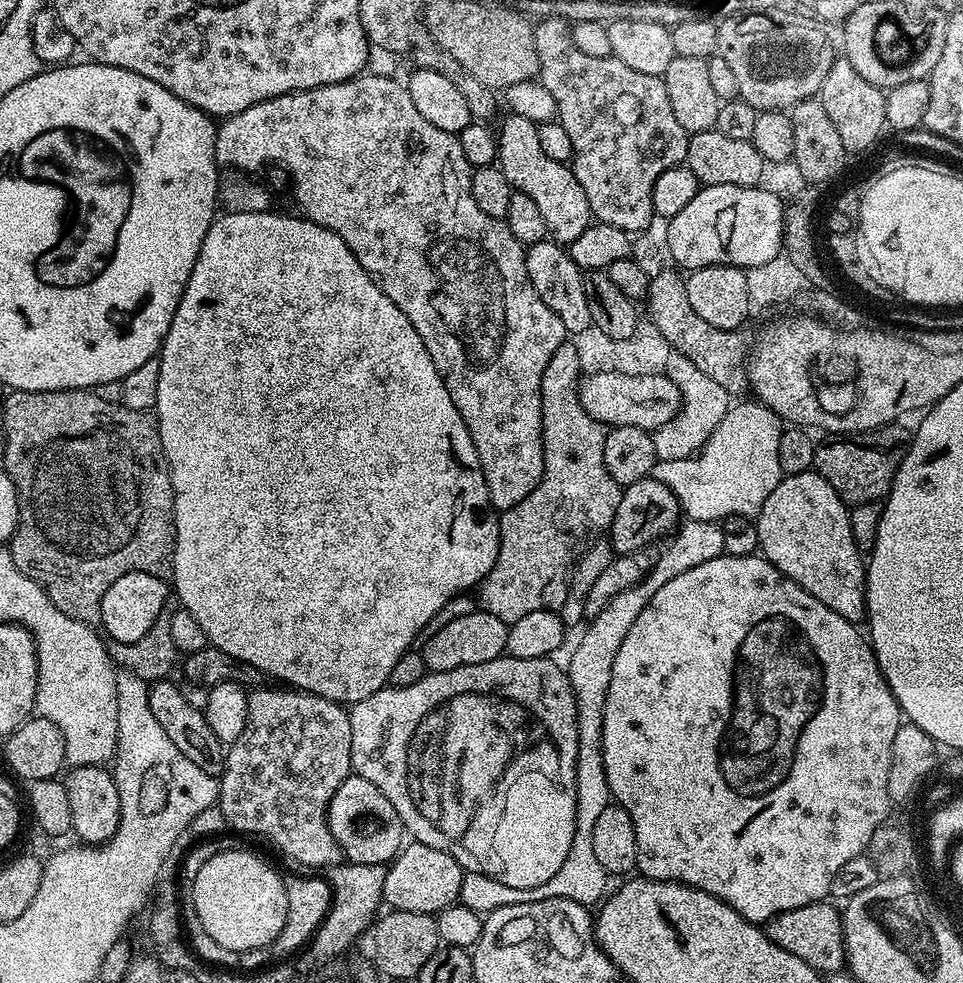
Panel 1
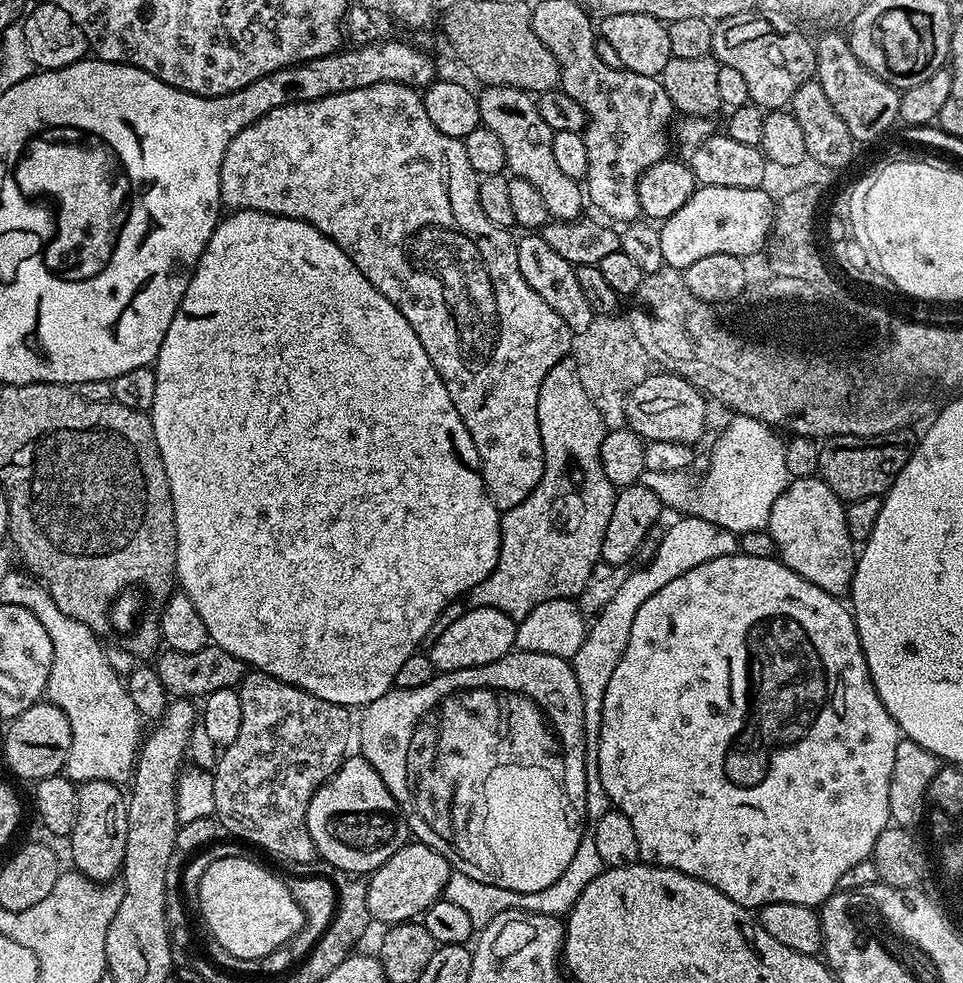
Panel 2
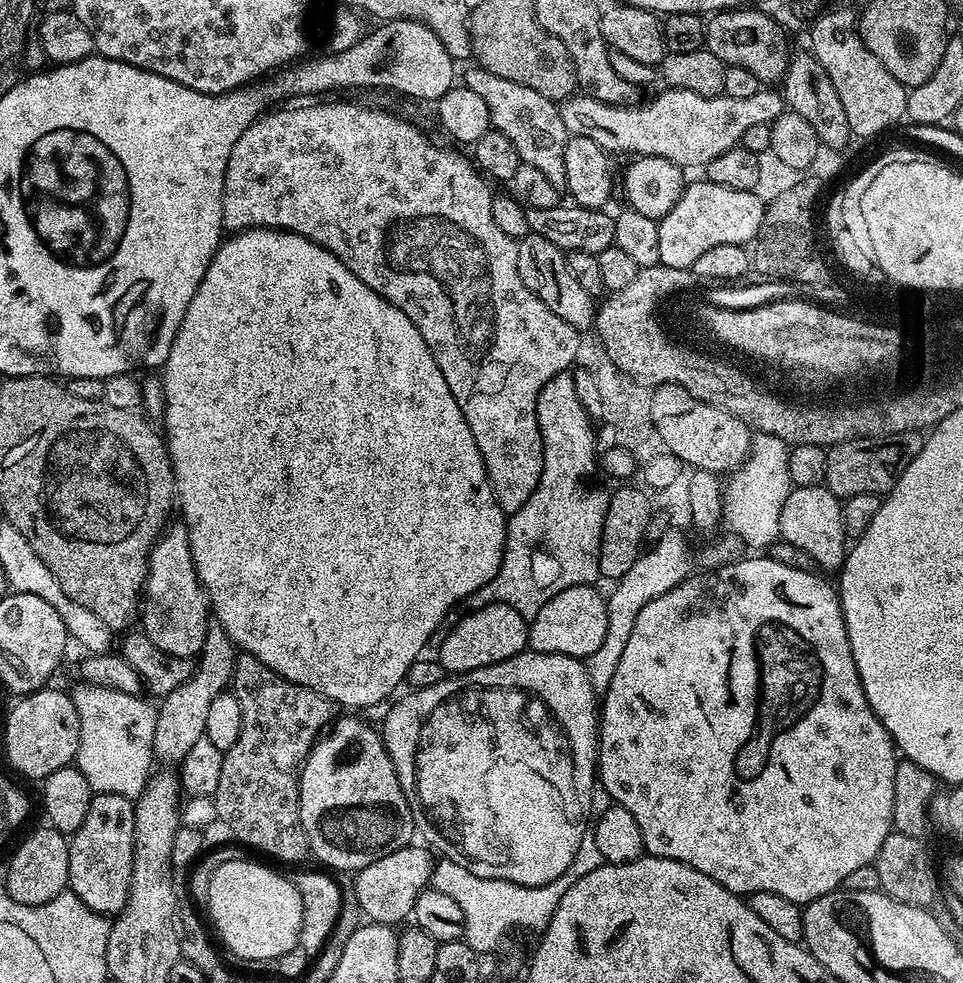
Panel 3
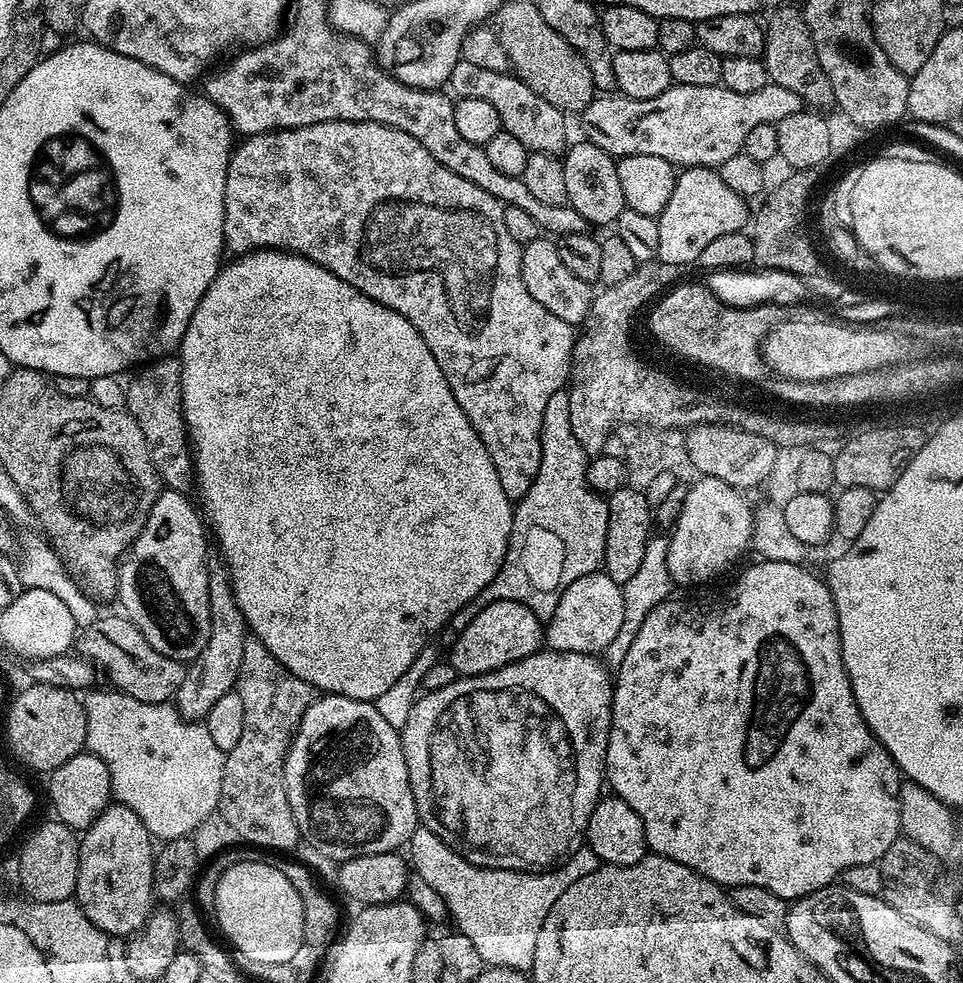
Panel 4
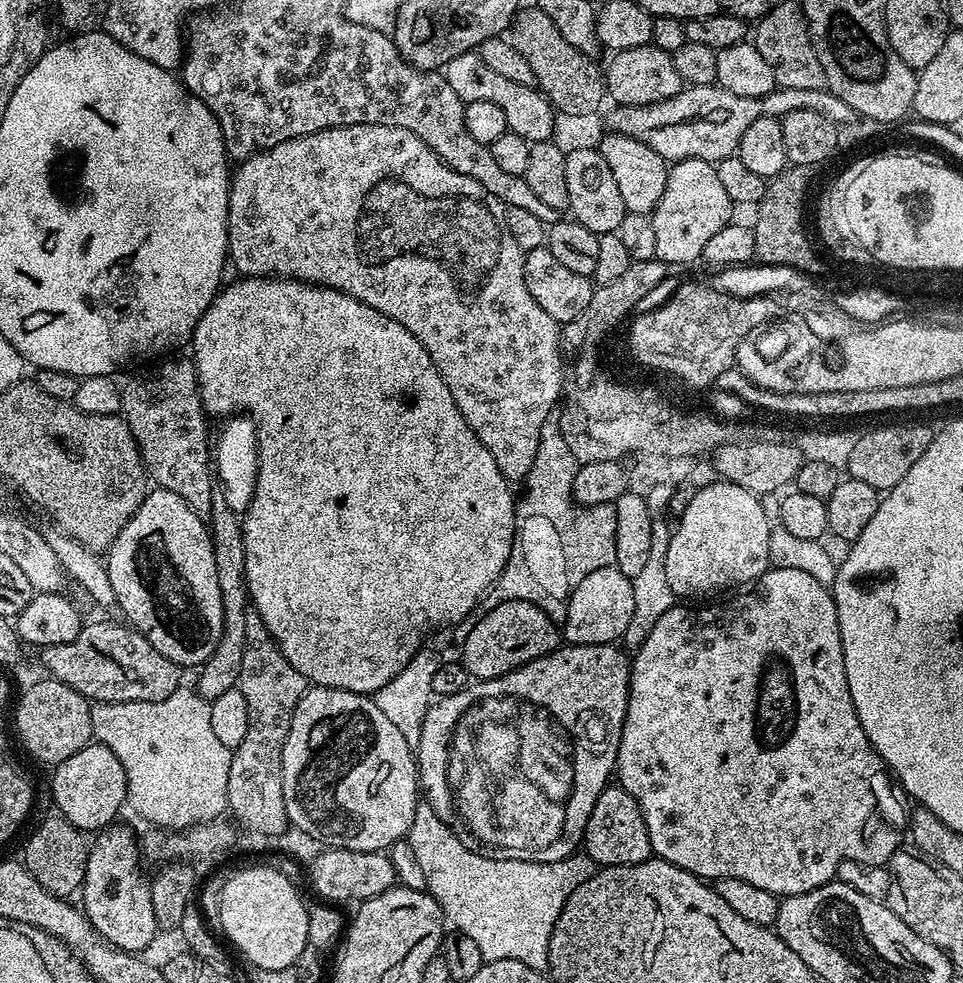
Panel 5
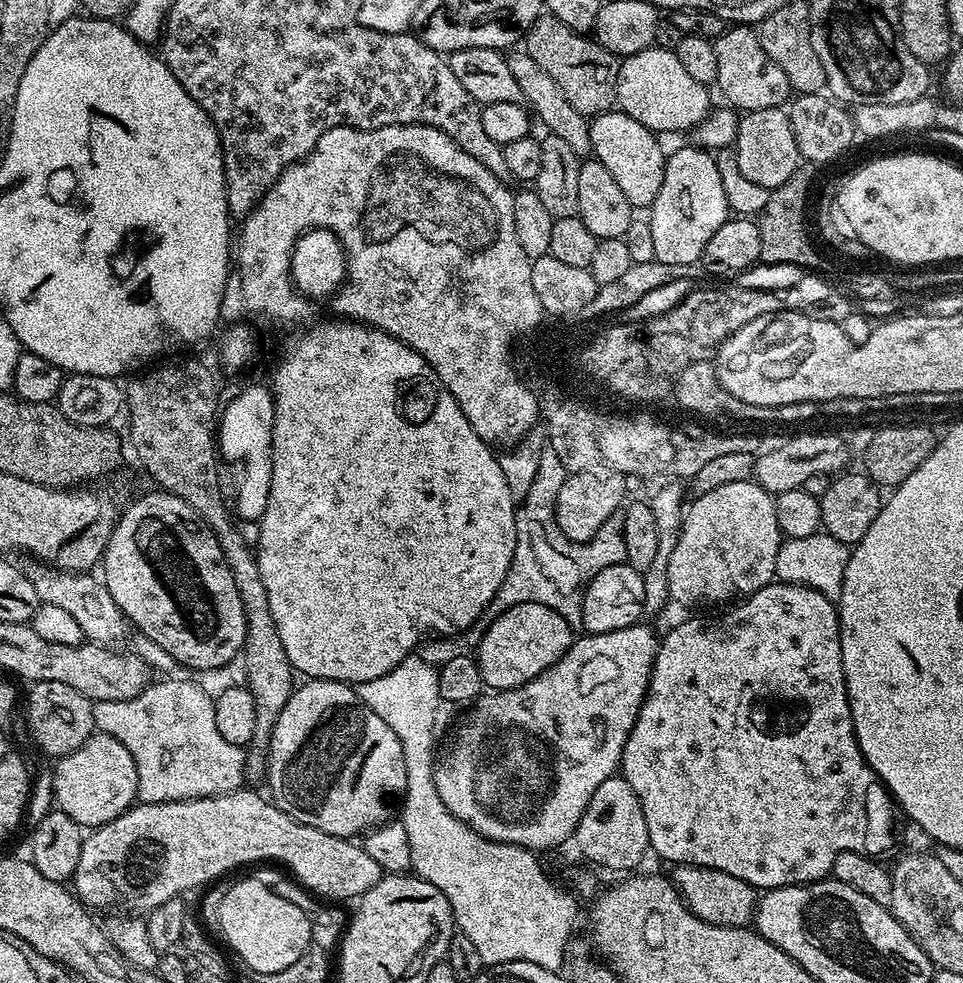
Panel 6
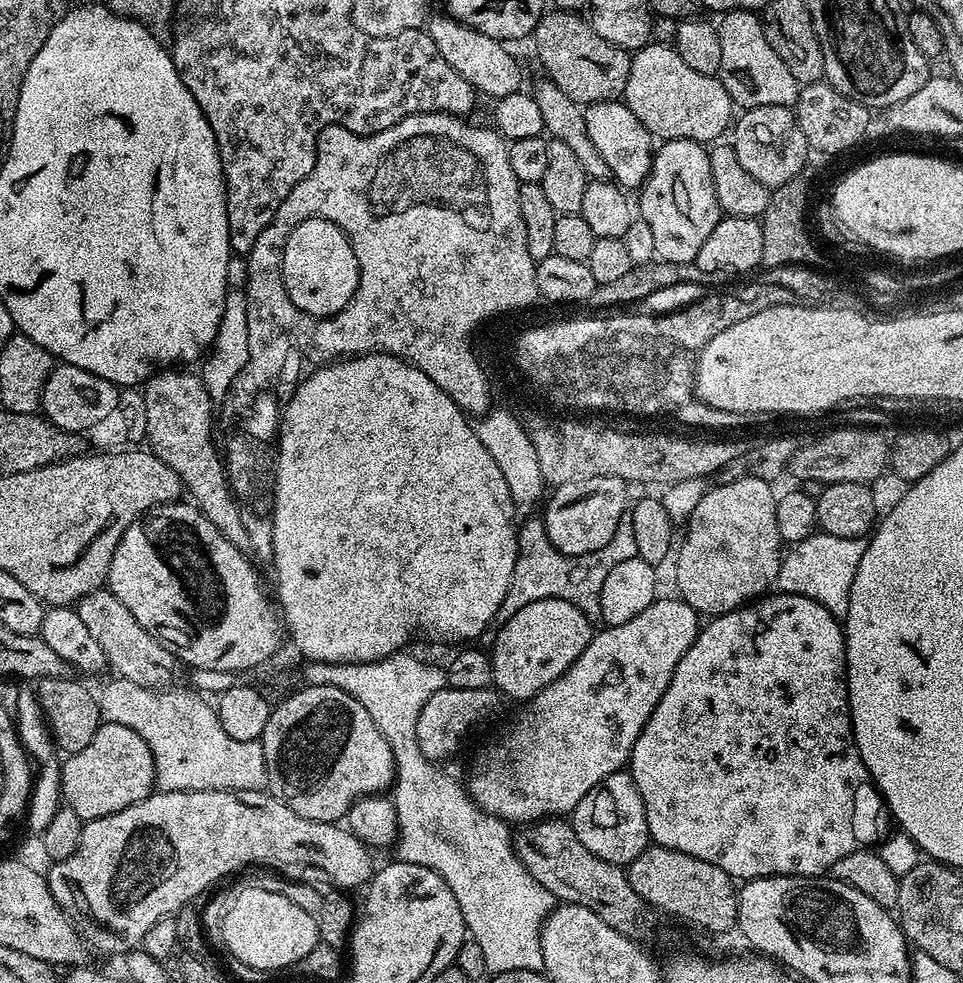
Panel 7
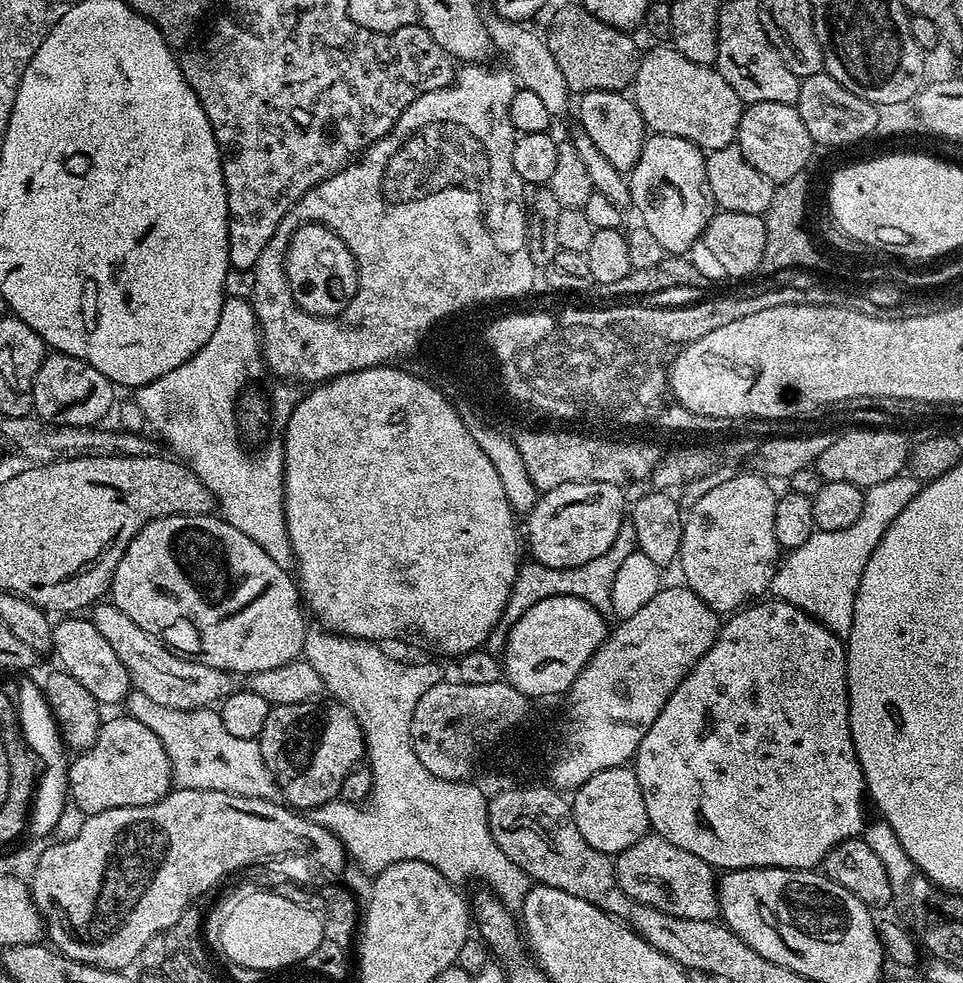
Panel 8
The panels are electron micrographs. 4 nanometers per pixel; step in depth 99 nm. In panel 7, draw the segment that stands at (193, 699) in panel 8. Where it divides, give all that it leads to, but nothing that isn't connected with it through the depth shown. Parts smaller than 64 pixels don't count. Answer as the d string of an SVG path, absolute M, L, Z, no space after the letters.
M107 587L99 588L96 592L86 594L75 605L78 618L82 618L82 623L90 629L90 635L102 646L102 654L109 669L113 668L115 675L121 680L129 680L143 688L159 689L161 686L168 686L173 683L172 675L178 669L178 661L171 651L165 645L161 644L156 637L151 636L143 626L118 602L118 598Z

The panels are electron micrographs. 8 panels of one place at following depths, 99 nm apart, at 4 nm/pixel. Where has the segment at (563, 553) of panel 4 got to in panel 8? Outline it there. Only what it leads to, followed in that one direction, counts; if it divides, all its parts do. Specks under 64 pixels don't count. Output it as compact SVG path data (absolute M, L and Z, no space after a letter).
M625 518L618 530L618 538L614 538L614 546L610 550L606 550L606 554L594 558L594 562L586 562L582 566L573 568L551 568L535 562L521 563L514 578L510 598L506 602L494 630L488 635L487 647L492 650L503 649L504 643L508 640L508 632L514 626L514 622L518 622L518 618L522 618L522 614L526 614L526 610L530 610L530 606L542 602L542 598L573 596L590 602L590 606L594 606L602 613L611 613L610 590L614 586L614 574L618 574L618 566L622 566L622 561L625 558L630 558L630 554L634 554L636 551L638 549L634 534L634 522L631 518Z

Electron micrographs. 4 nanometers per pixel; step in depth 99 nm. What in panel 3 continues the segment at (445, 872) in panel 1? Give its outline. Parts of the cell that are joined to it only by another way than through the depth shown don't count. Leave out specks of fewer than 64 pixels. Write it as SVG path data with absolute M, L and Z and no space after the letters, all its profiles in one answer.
M409 846L394 850L394 854L386 854L386 858L378 858L378 862L370 862L370 866L361 868L355 873L351 895L354 897L361 913L373 924L400 926L411 917L414 902L418 902L418 894L429 887L432 879L434 856L427 847Z

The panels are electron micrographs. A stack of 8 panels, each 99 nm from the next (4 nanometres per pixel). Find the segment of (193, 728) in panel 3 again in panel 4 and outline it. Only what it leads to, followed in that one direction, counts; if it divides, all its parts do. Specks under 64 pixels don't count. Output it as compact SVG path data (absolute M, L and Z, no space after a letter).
M219 551L208 553L208 585L210 586L210 638L198 658L194 658L186 667L186 678L178 686L174 703L181 716L189 722L203 721L210 714L214 702L222 694L233 691L242 666L242 646L246 635L246 625L242 614L236 608L236 599L232 593L232 580L228 577L228 567Z

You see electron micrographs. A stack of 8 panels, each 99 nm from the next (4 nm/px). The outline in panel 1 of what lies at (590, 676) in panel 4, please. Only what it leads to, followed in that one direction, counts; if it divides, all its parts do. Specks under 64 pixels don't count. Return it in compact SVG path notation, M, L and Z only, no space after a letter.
M505 654L490 662L478 662L478 666L458 666L454 670L446 670L445 672L428 672L421 680L414 682L414 686L402 686L401 688L385 686L380 688L374 694L370 694L370 698L351 705L348 713L350 718L350 758L352 759L353 773L366 778L366 782L374 782L374 786L378 786L378 790L382 790L382 794L386 794L386 798L390 798L390 806L394 806L394 810L398 810L398 818L404 823L405 833L417 844L434 846L434 850L442 850L446 854L450 854L450 858L457 860L465 872L486 874L486 878L494 878L498 882L502 882L506 886L514 886L518 890L542 886L542 882L550 882L550 878L554 878L554 874L558 874L558 870L562 868L562 862L566 860L566 854L570 852L570 846L574 842L574 830L576 829L576 758L578 748L576 695L572 693L567 671L561 665L559 668L553 660L547 656L516 658Z

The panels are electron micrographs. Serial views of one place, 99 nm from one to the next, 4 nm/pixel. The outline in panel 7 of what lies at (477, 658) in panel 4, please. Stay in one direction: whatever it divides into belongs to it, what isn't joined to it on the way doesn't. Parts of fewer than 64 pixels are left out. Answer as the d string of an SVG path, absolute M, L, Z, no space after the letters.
M565 600L530 602L502 626L492 643L492 683L512 700L527 702L554 682L586 650L594 627L589 613Z

